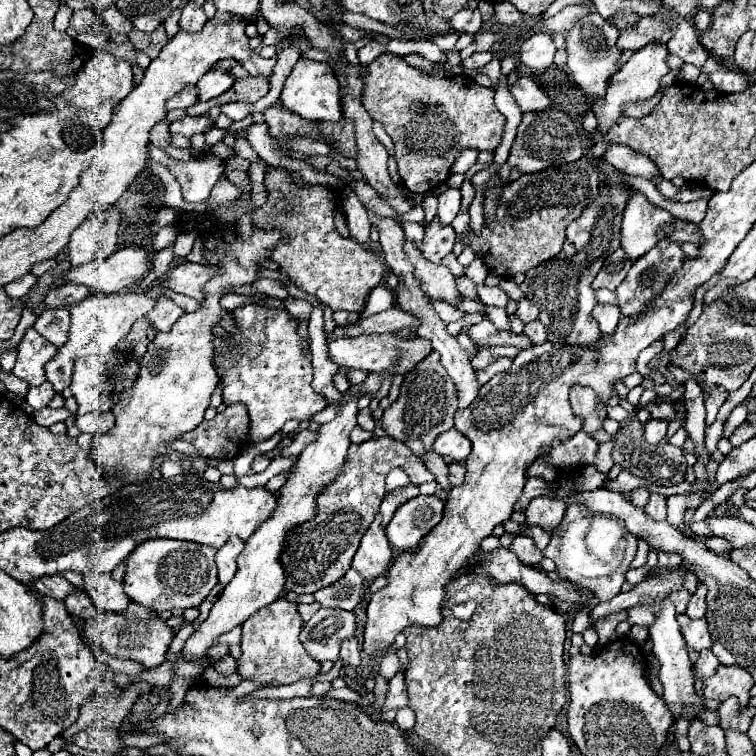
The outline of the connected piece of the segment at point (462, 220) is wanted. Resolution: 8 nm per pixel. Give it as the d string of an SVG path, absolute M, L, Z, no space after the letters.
M468 212L458 213L454 221L452 222L452 227L458 235L466 235L469 232L470 216Z

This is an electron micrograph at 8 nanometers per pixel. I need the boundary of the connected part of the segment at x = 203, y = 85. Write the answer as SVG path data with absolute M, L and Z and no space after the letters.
M208 70L198 82L196 82L196 88L198 88L198 102L206 102L210 98L216 98L220 96L222 92L226 92L230 86L232 86L234 78L226 72L218 72L218 70Z

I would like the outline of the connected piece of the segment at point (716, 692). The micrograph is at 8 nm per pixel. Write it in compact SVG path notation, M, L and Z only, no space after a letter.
M718 666L718 670L704 680L704 696L724 702L730 696L736 696L740 706L746 706L750 700L748 690L754 686L748 670L740 666Z

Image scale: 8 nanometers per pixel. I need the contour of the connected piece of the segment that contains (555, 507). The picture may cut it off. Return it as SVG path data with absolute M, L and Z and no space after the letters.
M540 496L526 508L526 524L536 524L546 532L552 532L564 518L568 504L562 498Z

